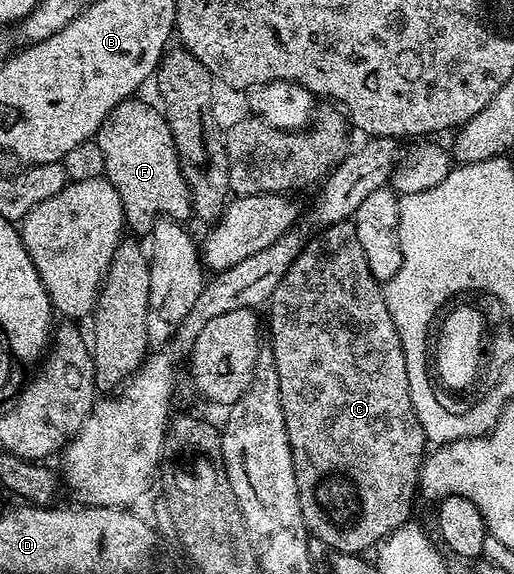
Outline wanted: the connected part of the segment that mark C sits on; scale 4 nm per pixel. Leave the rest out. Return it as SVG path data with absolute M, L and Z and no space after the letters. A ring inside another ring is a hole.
M352 222L330 224L322 227L320 232L321 236L315 237L314 240L312 237L306 243L299 258L291 262L291 270L283 274L283 282L275 286L275 294L269 299L267 305L269 311L267 340L275 354L275 368L279 374L279 398L287 422L287 438L293 447L295 478L299 486L299 506L303 510L305 528L314 541L322 540L327 547L334 548L332 550L334 553L365 554L372 544L380 545L397 528L410 523L413 495L414 498L418 495L421 466L427 455L427 441L423 426L413 410L407 378L407 358L403 354L403 342L399 338L399 330L395 330L391 310L387 310L382 285L373 277L367 266L367 254L363 254L363 246L359 242L359 234L355 226Z

